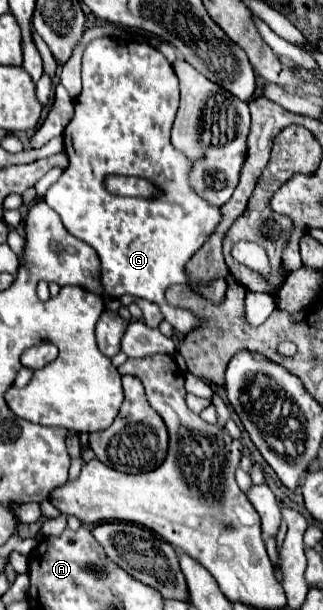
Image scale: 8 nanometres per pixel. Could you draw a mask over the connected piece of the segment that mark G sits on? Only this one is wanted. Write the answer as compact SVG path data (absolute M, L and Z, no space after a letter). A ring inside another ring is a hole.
M98 37L98 39L92 39L86 49L84 49L84 55L82 55L82 93L76 97L74 101L74 107L76 107L76 113L72 117L72 121L66 125L64 129L64 151L68 155L68 167L64 169L62 177L46 191L44 195L44 201L60 215L62 219L62 225L66 227L66 231L70 235L74 235L76 239L88 243L90 247L94 247L94 251L98 253L98 259L100 259L100 283L102 283L102 297L104 299L120 299L122 295L134 295L134 297L142 297L142 299L148 299L152 303L156 303L162 313L164 313L164 319L182 335L188 335L190 331L198 329L202 325L202 319L198 315L194 315L190 309L180 309L180 307L172 307L166 303L164 299L164 291L174 285L174 283L186 283L184 279L184 265L190 261L190 257L208 241L208 237L214 233L214 229L218 227L220 219L222 219L222 211L218 205L212 205L208 203L206 199L202 199L200 195L196 195L196 191L190 187L188 183L188 175L190 175L190 169L192 169L192 161L180 153L178 149L174 149L174 145L170 143L170 131L172 131L172 123L174 123L174 117L176 117L176 111L178 111L178 97L180 97L180 89L178 89L178 77L172 69L172 65L168 63L168 59L154 47L146 45L146 43L130 43L130 41L124 41L124 39L118 39L118 37ZM108 175L134 175L134 177L142 177L146 181L150 181L156 189L158 189L158 197L152 197L152 199L144 199L144 197L120 197L120 195L114 195L106 189L106 177Z

